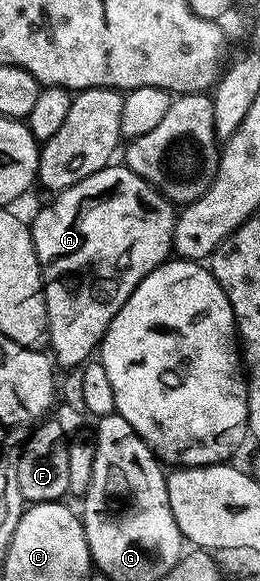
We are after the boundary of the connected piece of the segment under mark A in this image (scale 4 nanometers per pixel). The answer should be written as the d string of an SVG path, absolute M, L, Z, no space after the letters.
M125 165L101 168L78 184L57 192L51 199L54 200L47 207L40 208L34 223L29 224L30 236L38 263L42 266L49 350L59 368L78 369L93 356L90 355L93 351L95 354L108 325L116 313L120 313L124 301L132 297L136 285L140 285L152 269L171 258L176 207L155 187L148 185L144 177L136 177L136 173Z

